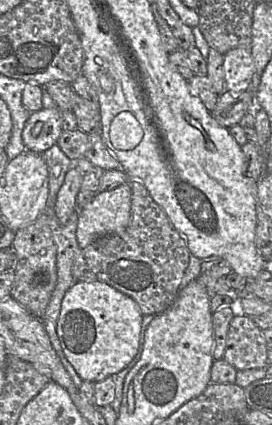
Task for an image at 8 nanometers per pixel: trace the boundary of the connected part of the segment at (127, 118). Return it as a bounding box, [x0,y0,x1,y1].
[109,111,143,151]

